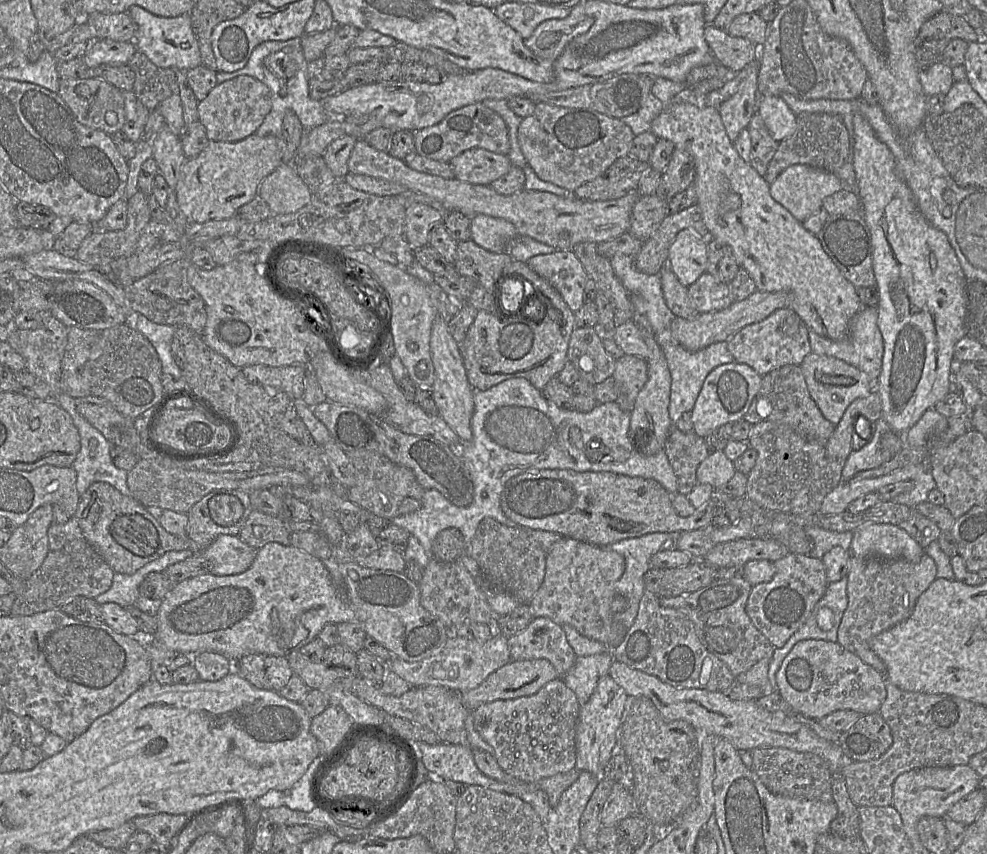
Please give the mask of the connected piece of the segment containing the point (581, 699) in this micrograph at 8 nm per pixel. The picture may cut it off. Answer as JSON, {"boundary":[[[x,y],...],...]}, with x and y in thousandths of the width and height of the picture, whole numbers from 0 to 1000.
{"boundary":[[[579,732],[568,734],[585,770],[580,782],[565,794],[583,811],[587,827],[590,827],[602,810],[607,795],[616,789],[622,770],[611,753],[589,744]]]}

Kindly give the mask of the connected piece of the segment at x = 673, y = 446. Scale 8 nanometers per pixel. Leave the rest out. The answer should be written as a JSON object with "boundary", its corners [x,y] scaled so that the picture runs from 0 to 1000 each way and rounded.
{"boundary":[[[680,502],[672,527],[686,562],[686,575],[697,580],[706,568],[706,548],[720,530],[715,513],[704,507]]]}

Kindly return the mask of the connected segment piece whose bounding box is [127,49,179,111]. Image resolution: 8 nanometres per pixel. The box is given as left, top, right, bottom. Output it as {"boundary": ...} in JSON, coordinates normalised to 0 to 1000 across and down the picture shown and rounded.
{"boundary":[[[139,57],[129,76],[137,87],[134,107],[151,130],[173,111],[181,111],[177,81],[159,78]]]}

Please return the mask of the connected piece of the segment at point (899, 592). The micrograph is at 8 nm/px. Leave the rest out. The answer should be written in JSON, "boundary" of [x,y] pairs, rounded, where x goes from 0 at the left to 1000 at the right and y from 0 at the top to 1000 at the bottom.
{"boundary":[[[939,648],[930,659],[863,650],[858,672],[859,707],[849,735],[848,752],[890,788],[897,790],[898,780],[883,759],[884,748],[923,721],[929,703],[949,677],[948,672],[948,660]]]}

